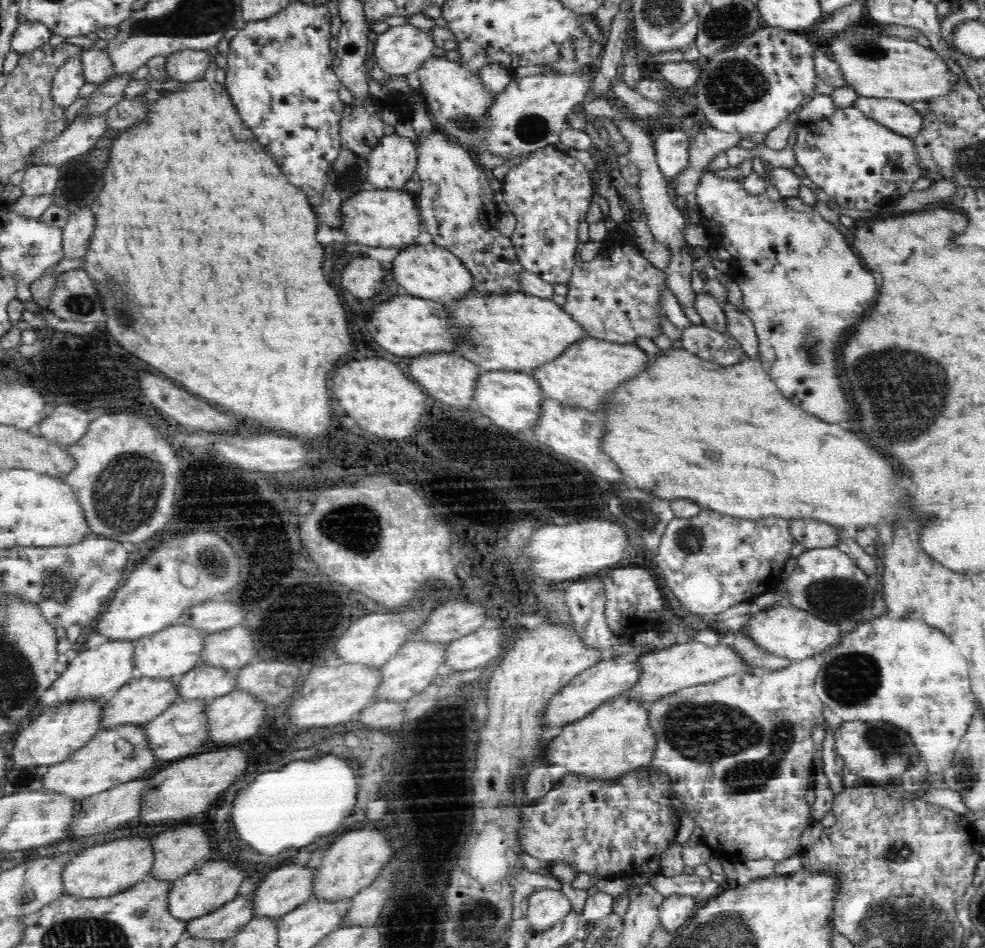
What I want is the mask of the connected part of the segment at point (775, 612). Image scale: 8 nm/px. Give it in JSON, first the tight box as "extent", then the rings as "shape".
{"extent":[736,603,842,662],"shape":[[[785,603],[766,609],[755,608],[740,630],[736,632],[736,634],[738,633],[748,637],[750,642],[754,643],[762,652],[789,659],[791,662],[804,660],[816,653],[825,653],[842,636],[836,625]]]}

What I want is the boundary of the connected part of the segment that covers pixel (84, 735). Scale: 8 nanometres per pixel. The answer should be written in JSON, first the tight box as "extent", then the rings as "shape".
{"extent":[11,702,101,772],"shape":[[[76,702],[60,706],[56,710],[45,710],[26,728],[22,729],[11,754],[16,772],[40,766],[54,766],[67,761],[71,754],[84,748],[99,732],[101,710],[96,702]]]}

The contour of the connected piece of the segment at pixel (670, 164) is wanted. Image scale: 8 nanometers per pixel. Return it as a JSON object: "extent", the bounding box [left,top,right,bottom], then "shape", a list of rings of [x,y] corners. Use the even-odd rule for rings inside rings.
{"extent":[653,127,691,181],"shape":[[[675,127],[653,136],[659,169],[670,181],[689,167],[691,141],[681,129]]]}

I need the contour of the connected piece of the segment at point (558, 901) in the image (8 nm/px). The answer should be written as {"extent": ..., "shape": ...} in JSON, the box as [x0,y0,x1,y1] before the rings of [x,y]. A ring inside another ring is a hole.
{"extent":[528,887,571,932],"shape":[[[538,887],[528,896],[528,921],[534,932],[548,930],[571,910],[568,896],[560,890]]]}

